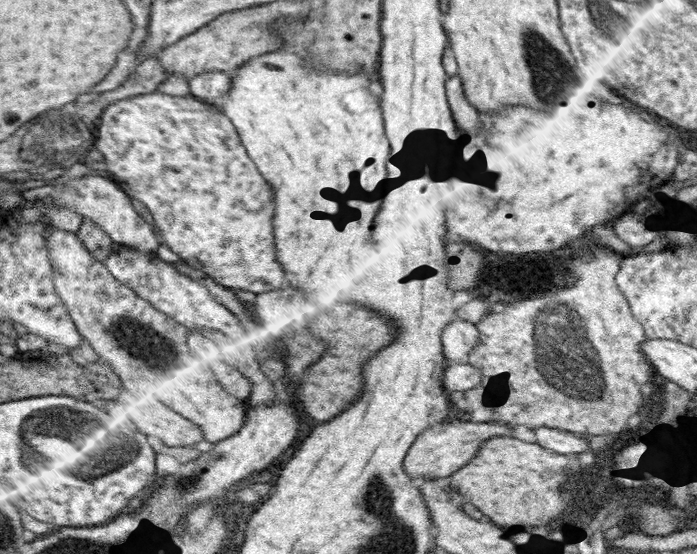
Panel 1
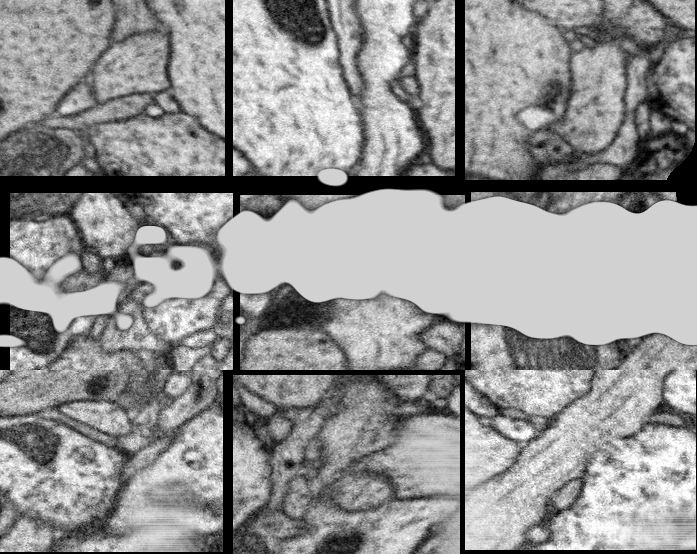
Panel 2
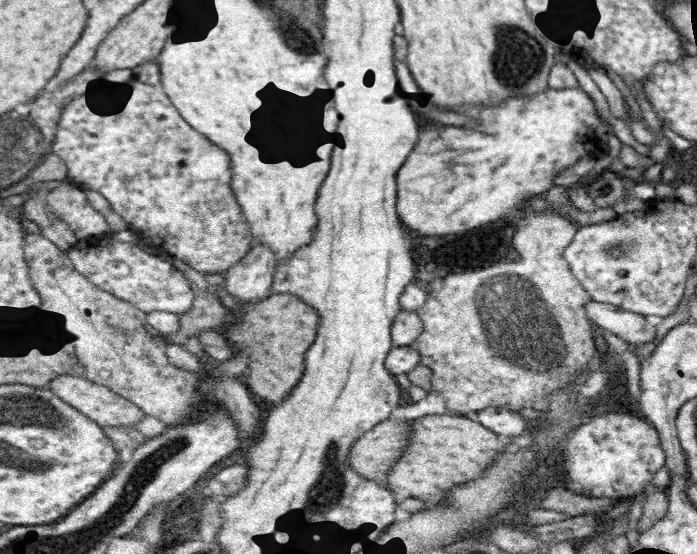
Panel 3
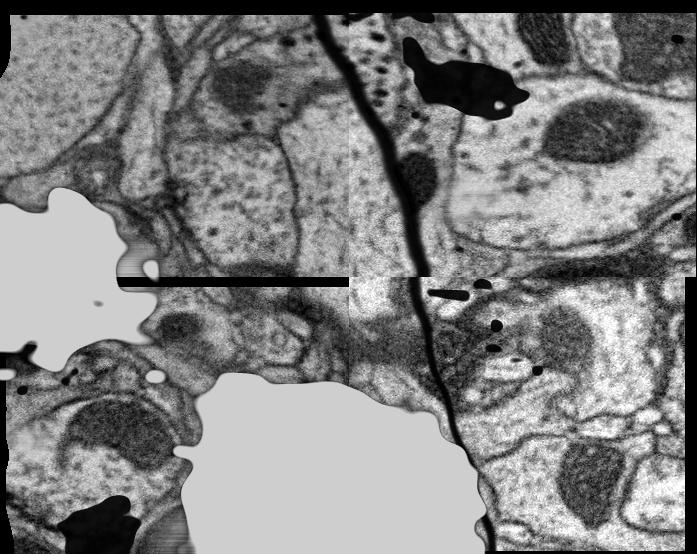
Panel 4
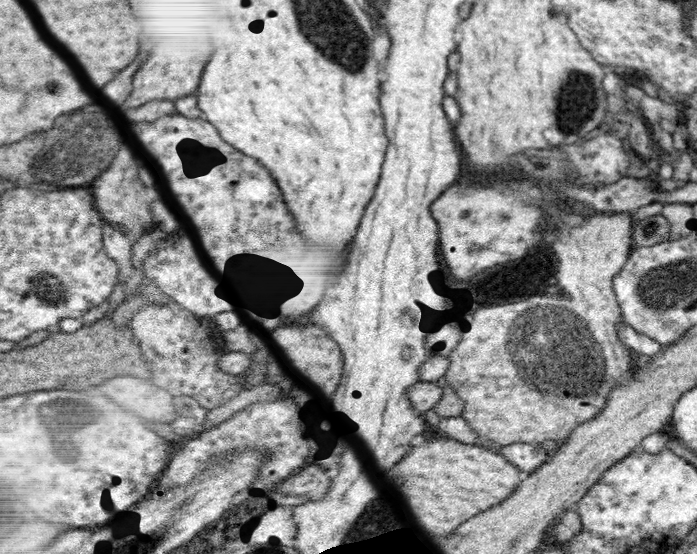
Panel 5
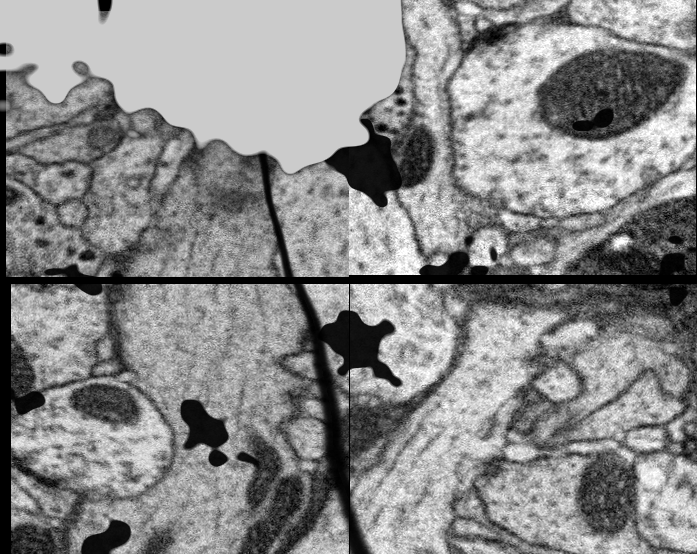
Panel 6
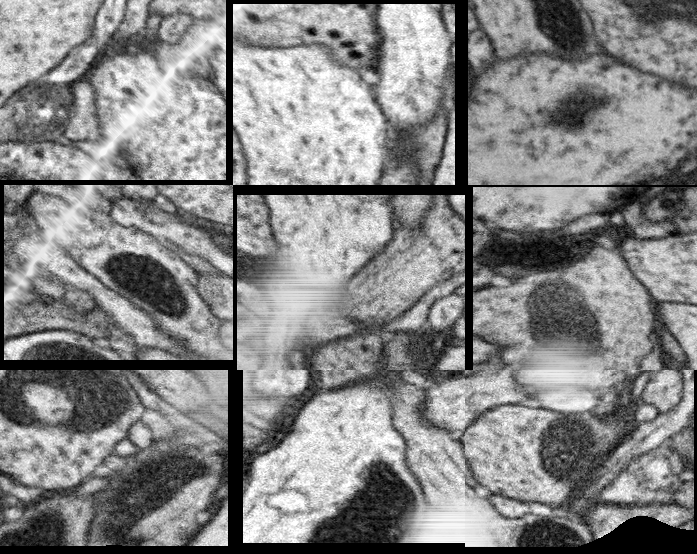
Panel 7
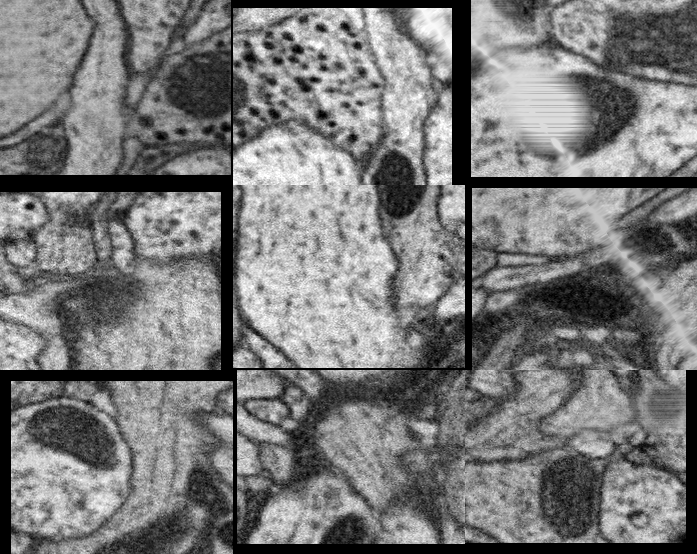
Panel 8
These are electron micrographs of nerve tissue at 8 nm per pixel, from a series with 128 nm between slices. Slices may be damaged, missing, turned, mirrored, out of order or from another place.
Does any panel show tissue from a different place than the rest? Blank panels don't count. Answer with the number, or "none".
none

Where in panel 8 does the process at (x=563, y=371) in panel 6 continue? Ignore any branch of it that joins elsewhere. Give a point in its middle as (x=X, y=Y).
(x=491, y=383)

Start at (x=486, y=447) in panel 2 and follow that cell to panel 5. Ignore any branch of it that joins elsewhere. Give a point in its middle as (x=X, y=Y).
(x=443, y=485)

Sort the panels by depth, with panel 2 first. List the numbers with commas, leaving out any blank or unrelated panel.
2, 5, 3, 1, 7, 4, 8, 6

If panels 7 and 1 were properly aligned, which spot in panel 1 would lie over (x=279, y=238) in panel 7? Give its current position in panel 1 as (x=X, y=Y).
(x=268, y=274)

